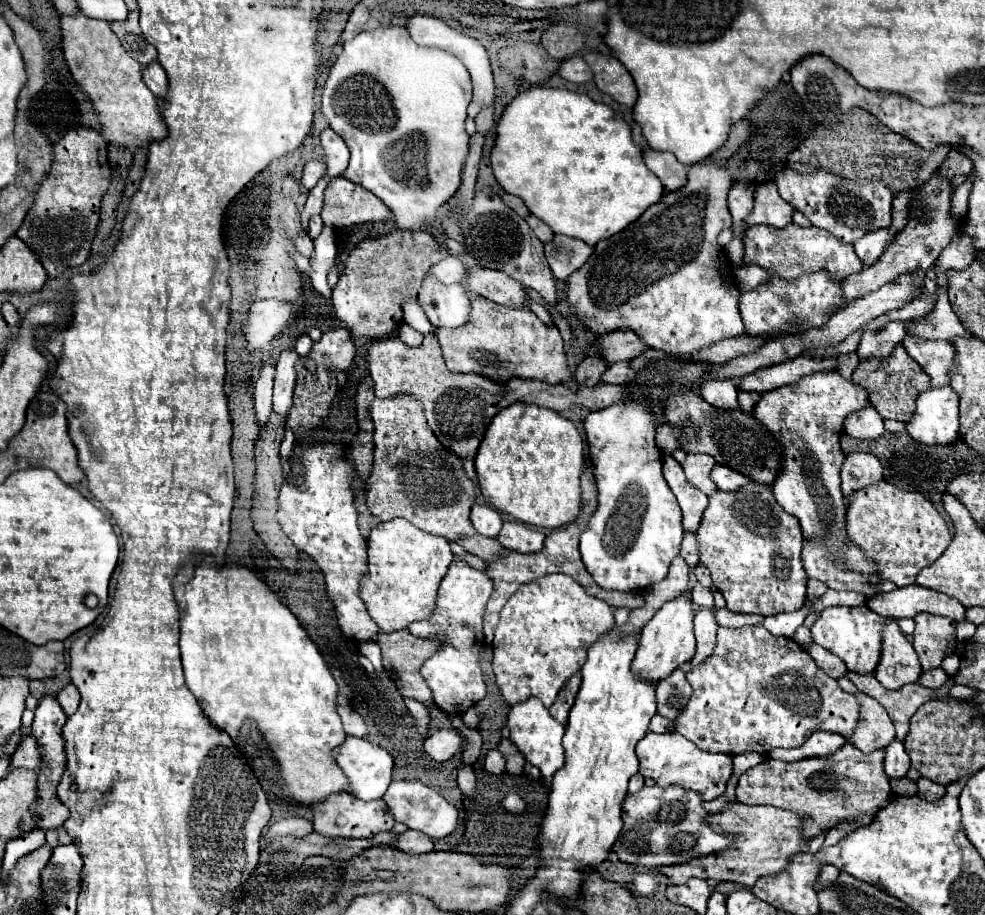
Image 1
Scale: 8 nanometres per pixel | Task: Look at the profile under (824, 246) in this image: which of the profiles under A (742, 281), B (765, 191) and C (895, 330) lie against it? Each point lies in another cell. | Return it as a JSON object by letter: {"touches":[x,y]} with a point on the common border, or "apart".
{"A":{"touches":[757,265]},"B":{"touches":[768,225]},"C":"apart"}

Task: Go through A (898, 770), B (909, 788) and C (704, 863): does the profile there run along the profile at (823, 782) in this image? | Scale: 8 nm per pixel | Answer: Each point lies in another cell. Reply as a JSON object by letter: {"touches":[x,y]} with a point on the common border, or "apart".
{"A":{"touches":[883,765]},"B":{"touches":[890,786]},"C":{"touches":[780,808]}}

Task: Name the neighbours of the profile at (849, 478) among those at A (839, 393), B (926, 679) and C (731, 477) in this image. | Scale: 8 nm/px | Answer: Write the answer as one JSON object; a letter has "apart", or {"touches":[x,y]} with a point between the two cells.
{"A":{"touches":[840,478]},"B":"apart","C":"apart"}

